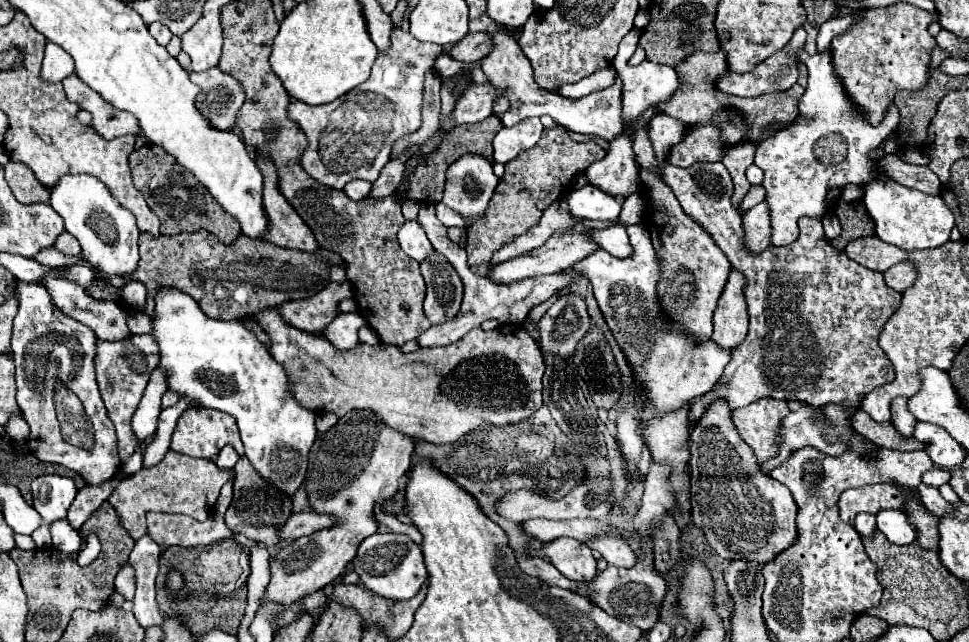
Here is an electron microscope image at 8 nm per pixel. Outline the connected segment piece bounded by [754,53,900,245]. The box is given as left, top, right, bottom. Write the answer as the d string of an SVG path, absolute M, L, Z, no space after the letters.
M816 53L808 57L806 67L808 67L808 87L798 101L798 109L800 109L800 115L804 115L804 119L782 131L776 131L772 137L758 143L756 157L754 157L754 165L758 165L764 171L762 187L766 189L766 203L770 209L772 245L790 245L798 239L798 225L796 225L798 217L826 215L824 197L826 197L828 187L842 187L846 183L866 185L872 179L870 175L872 161L868 159L868 153L876 149L890 133L894 133L895 121L897 127L900 122L899 111L893 102L889 105L880 125L872 127L864 121L864 115L860 113L860 109L856 109L854 103L842 93L840 79L838 75L834 75L834 69L832 69L832 53Z

